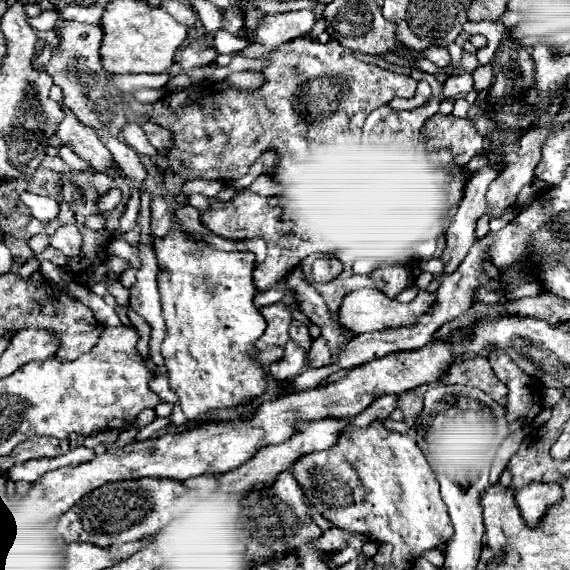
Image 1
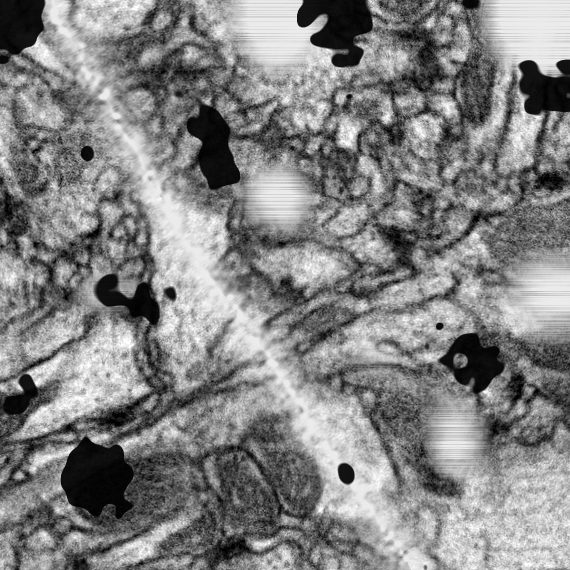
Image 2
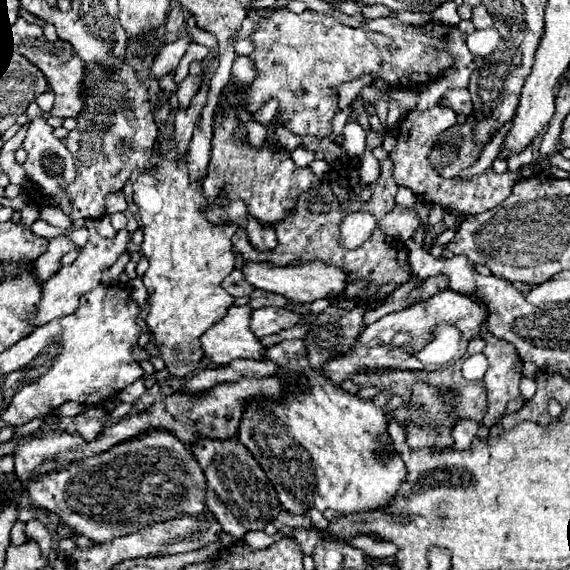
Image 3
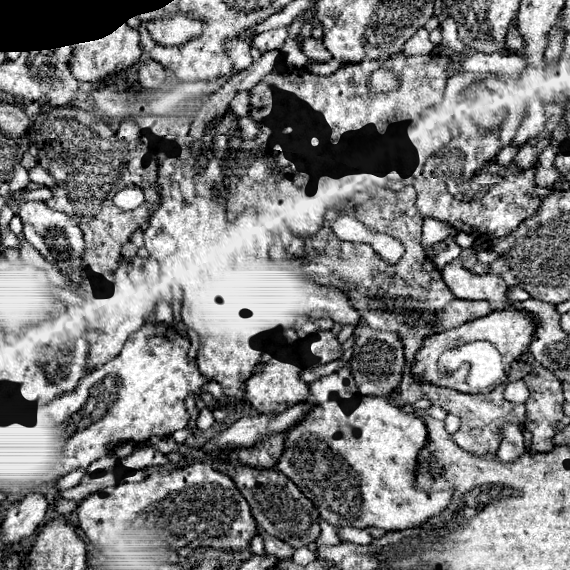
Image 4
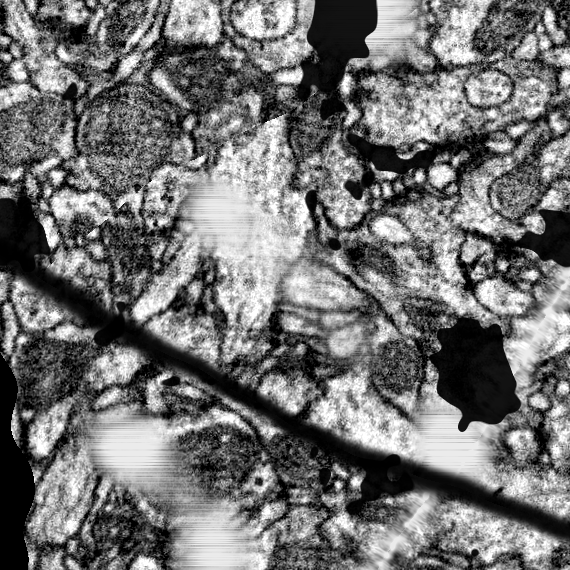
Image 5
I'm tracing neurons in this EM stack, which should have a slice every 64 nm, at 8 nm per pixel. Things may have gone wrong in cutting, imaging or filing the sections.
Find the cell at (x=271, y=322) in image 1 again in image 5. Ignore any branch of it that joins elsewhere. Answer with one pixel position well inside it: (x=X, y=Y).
(x=283, y=396)

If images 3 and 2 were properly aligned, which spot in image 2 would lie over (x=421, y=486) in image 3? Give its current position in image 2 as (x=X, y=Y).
(x=407, y=487)

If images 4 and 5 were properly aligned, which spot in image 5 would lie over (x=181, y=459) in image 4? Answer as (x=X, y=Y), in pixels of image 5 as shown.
(x=206, y=398)

